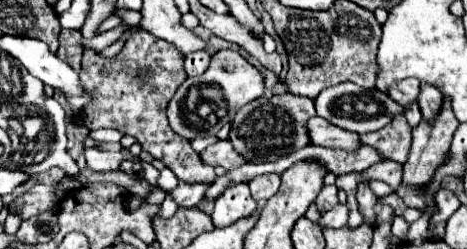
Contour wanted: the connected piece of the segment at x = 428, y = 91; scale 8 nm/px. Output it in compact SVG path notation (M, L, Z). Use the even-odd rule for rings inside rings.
M420 83L420 95L418 95L418 105L422 111L424 119L432 119L438 115L442 107L442 93L430 85L430 83Z

